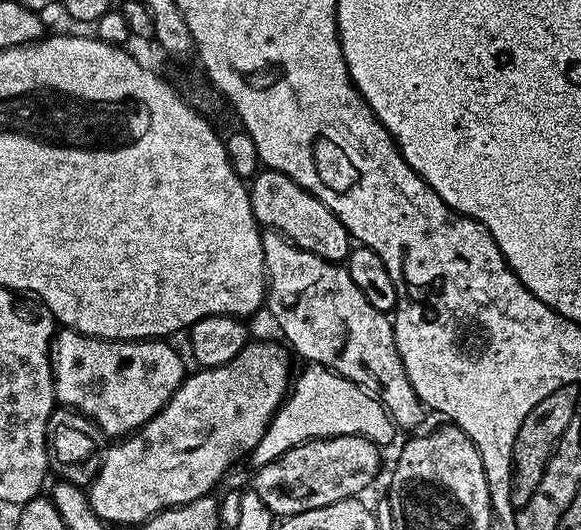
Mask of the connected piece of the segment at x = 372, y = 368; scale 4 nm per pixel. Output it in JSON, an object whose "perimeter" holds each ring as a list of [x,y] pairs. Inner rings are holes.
{"perimeter":[[[269,229],[262,231],[262,248],[268,276],[264,307],[267,312],[270,310],[275,325],[282,330],[281,338],[289,344],[293,354],[297,358],[299,355],[300,358],[307,359],[307,364],[335,371],[362,390],[369,391],[386,408],[395,428],[420,426],[424,408],[416,397],[416,389],[412,389],[412,381],[408,381],[404,361],[400,361],[391,316],[368,305],[368,297],[364,297],[364,293],[356,289],[352,277],[342,263],[329,263],[326,259],[316,257],[316,253],[302,251],[281,233]]]}

